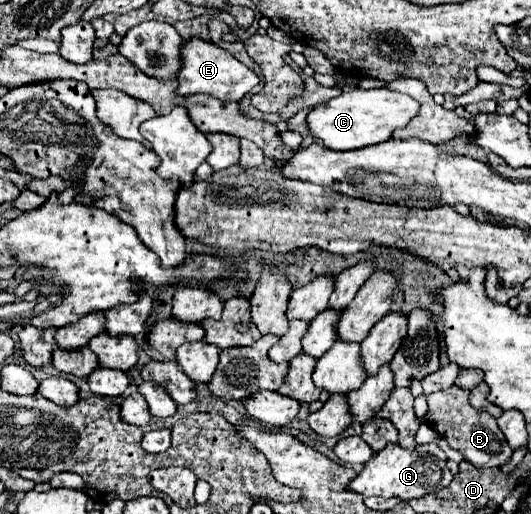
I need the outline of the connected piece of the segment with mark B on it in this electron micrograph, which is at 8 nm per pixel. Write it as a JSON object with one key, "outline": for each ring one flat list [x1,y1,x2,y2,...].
{"outline":[[450,386,448,390,436,392,428,396,428,424,434,426,434,430,446,438,446,442,458,450,466,462,470,462,476,468,500,468,504,466,510,456,512,448,508,442,504,442,502,430,496,426,496,418,480,412,470,406,468,402,468,390,462,390,458,386]]}

